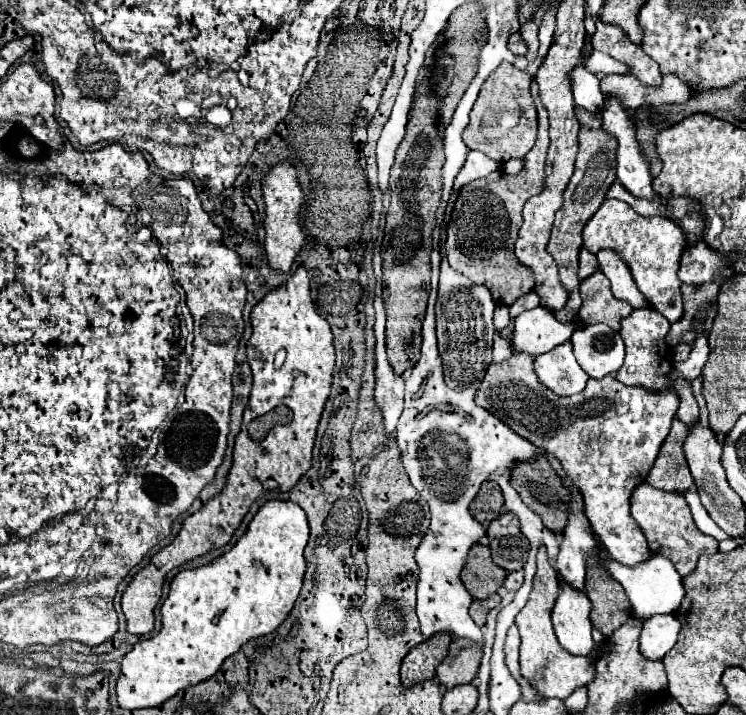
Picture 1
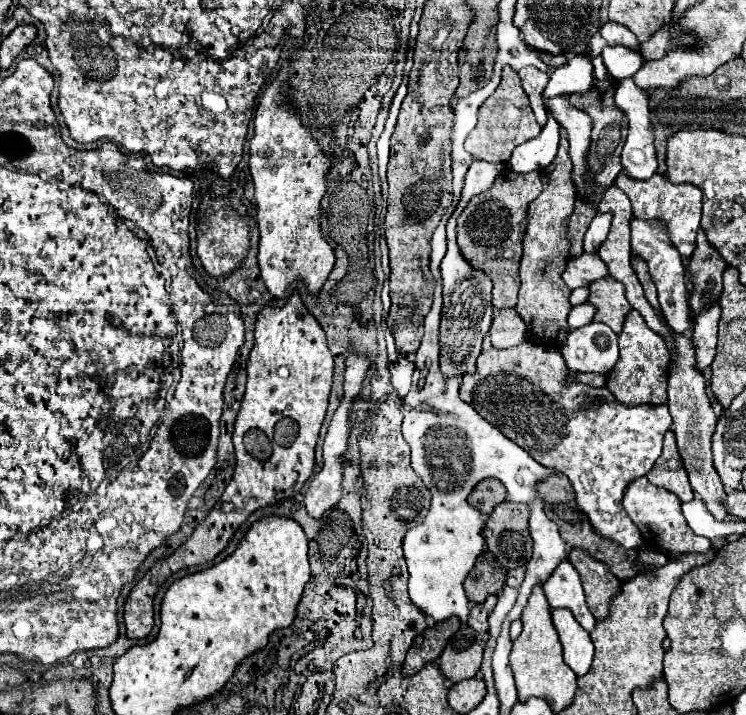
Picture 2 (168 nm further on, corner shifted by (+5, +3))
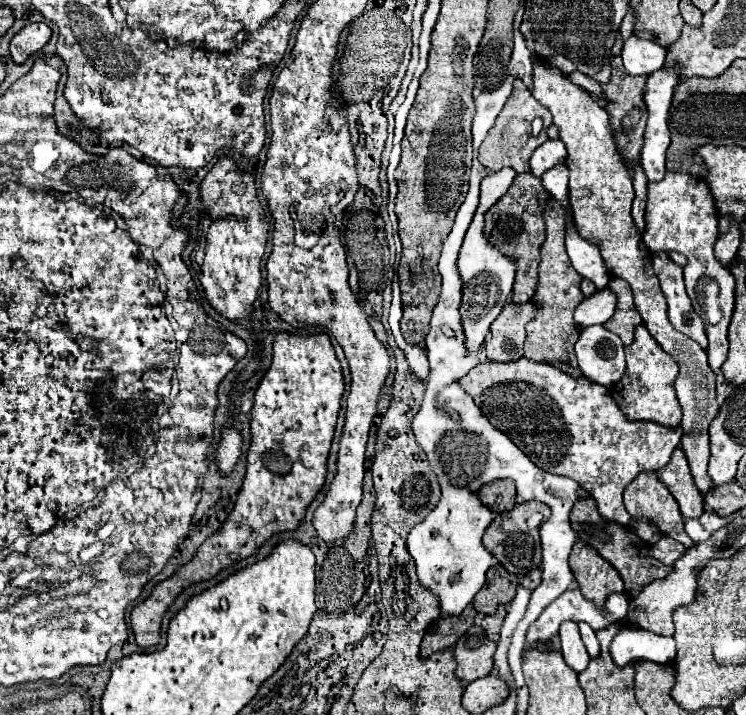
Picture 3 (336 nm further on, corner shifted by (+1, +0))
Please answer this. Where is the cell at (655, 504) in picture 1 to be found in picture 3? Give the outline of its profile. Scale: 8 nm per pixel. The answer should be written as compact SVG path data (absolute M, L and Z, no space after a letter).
M655 471L637 475L637 479L625 487L623 501L631 517L647 517L649 521L657 523L663 535L683 543L687 549L693 547L693 541L683 531L683 517L679 507L667 487L657 479Z

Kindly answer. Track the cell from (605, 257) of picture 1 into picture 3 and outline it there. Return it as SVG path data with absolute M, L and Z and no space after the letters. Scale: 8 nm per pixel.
M539 57L537 61L533 61L533 97L545 105L551 115L553 115L553 123L561 129L561 141L565 143L567 149L567 159L565 165L571 171L569 177L569 199L571 199L571 209L573 209L573 219L577 223L577 229L581 233L581 237L585 237L587 241L595 243L605 259L607 271L611 277L619 277L623 281L629 283L629 287L633 289L635 295L635 307L643 317L645 327L649 329L649 333L653 335L653 339L677 361L679 365L679 377L675 381L675 391L677 391L677 399L681 403L683 409L683 439L681 439L681 449L687 455L689 467L691 467L691 475L695 479L695 485L699 491L709 491L711 489L711 479L707 475L707 461L709 461L709 423L713 421L713 417L719 411L717 399L715 399L715 373L711 371L709 363L707 363L707 353L705 349L701 349L699 343L695 343L693 339L689 339L687 335L675 331L675 327L671 325L669 317L667 317L667 299L659 287L659 279L653 273L651 267L651 257L649 249L641 249L641 231L635 227L633 217L631 217L631 203L635 199L635 191L633 191L633 183L631 183L631 175L629 175L629 165L621 159L621 153L617 151L615 139L613 139L613 129L609 123L609 115L607 111L597 103L597 99L593 99L585 89L581 89L579 85L575 85L561 69L553 67L545 57Z

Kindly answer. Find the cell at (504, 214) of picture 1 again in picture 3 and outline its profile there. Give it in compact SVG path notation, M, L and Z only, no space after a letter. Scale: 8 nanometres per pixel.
M521 173L515 177L511 189L497 201L495 207L485 215L485 235L491 243L495 243L503 253L515 255L517 259L517 277L513 285L513 301L525 303L531 301L537 291L537 275L539 275L539 249L545 241L545 205L547 205L547 191L541 185L541 179L533 173Z

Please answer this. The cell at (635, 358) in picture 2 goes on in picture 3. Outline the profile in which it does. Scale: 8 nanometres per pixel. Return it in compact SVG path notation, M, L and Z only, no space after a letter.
M639 325L635 329L635 341L625 347L625 357L627 357L627 369L623 379L613 387L615 391L611 393L613 399L617 401L619 409L627 415L629 421L655 421L663 427L677 427L681 423L681 407L675 397L673 383L679 375L679 367L669 357L659 343L651 337L651 333Z

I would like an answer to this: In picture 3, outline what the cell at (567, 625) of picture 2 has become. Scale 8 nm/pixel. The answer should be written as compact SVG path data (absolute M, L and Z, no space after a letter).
M573 621L561 623L559 637L561 637L561 653L563 653L565 663L567 663L575 673L585 671L585 667L589 665L591 659L589 659L587 649L585 649L585 645L583 645L583 641L581 641L577 623L573 623Z

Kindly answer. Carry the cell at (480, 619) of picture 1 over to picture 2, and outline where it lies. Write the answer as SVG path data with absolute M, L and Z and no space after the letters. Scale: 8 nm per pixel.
M487 596L483 604L475 604L469 612L469 626L477 632L487 632L487 616L491 614L493 606L497 602L497 596Z

